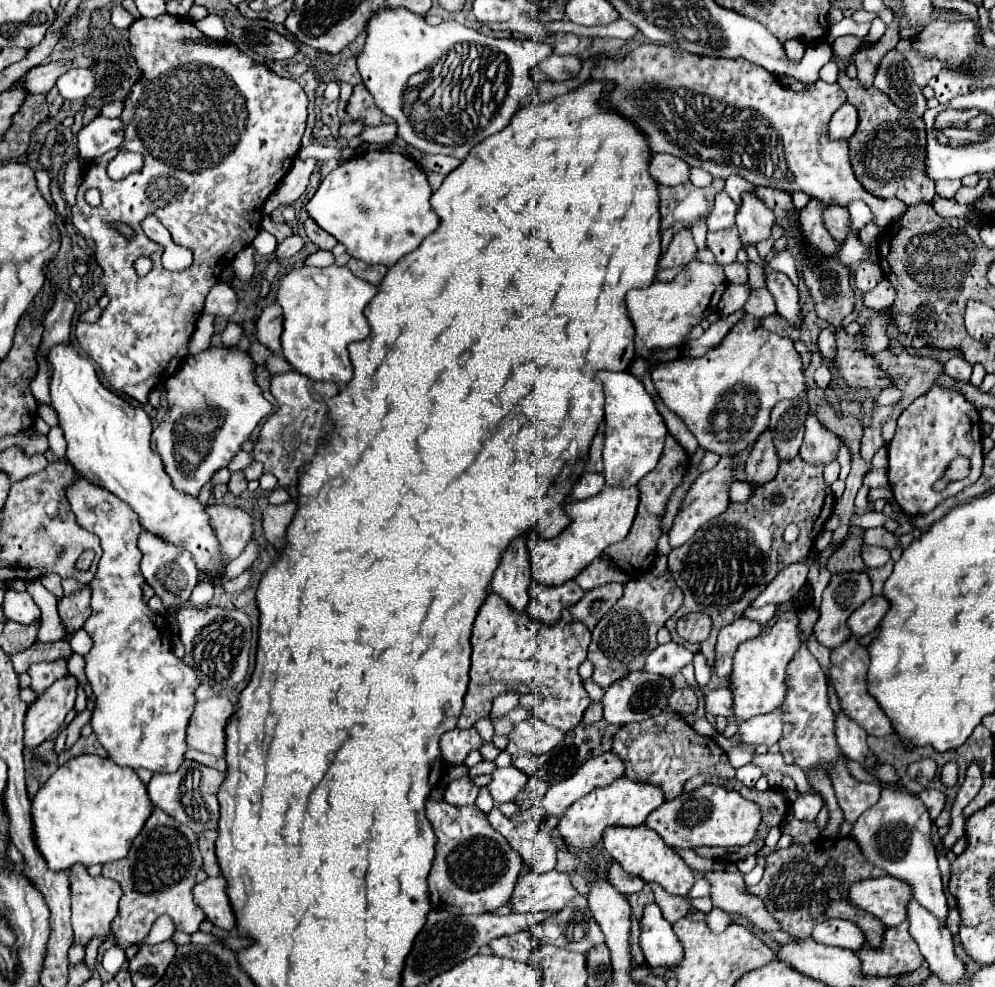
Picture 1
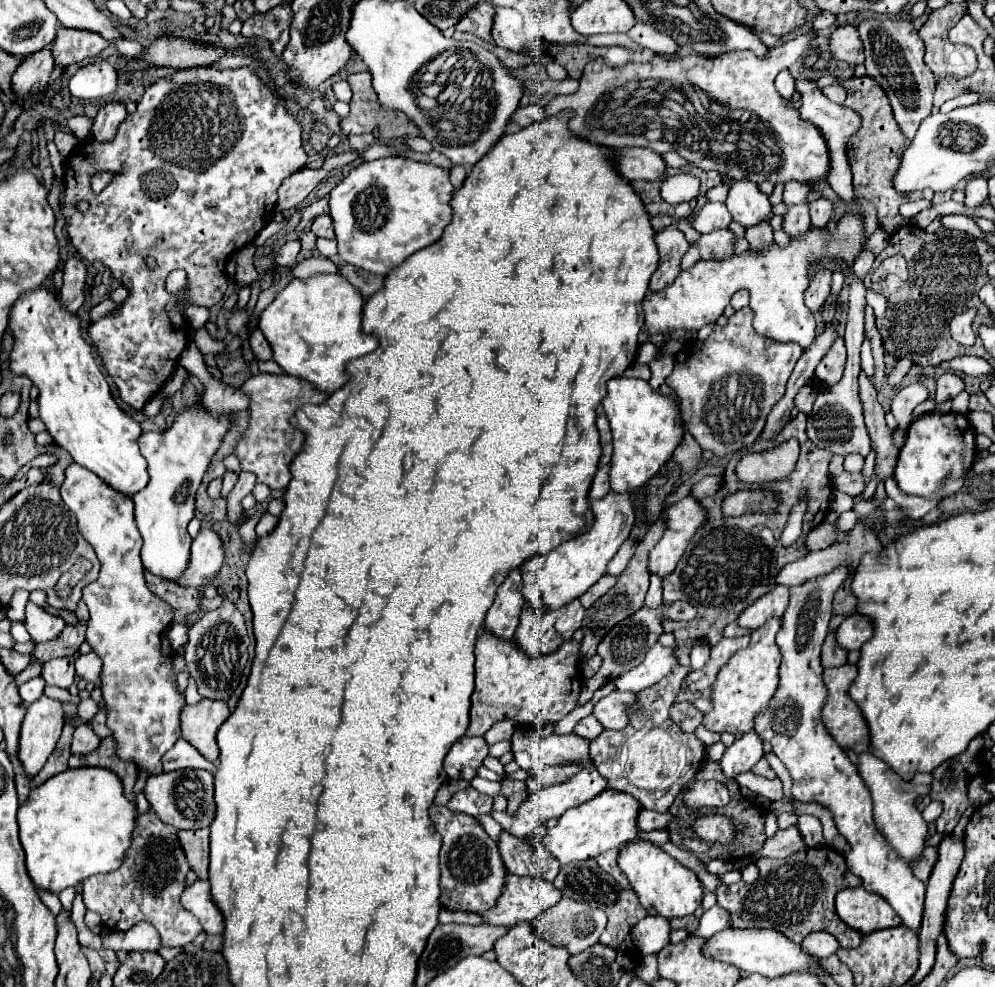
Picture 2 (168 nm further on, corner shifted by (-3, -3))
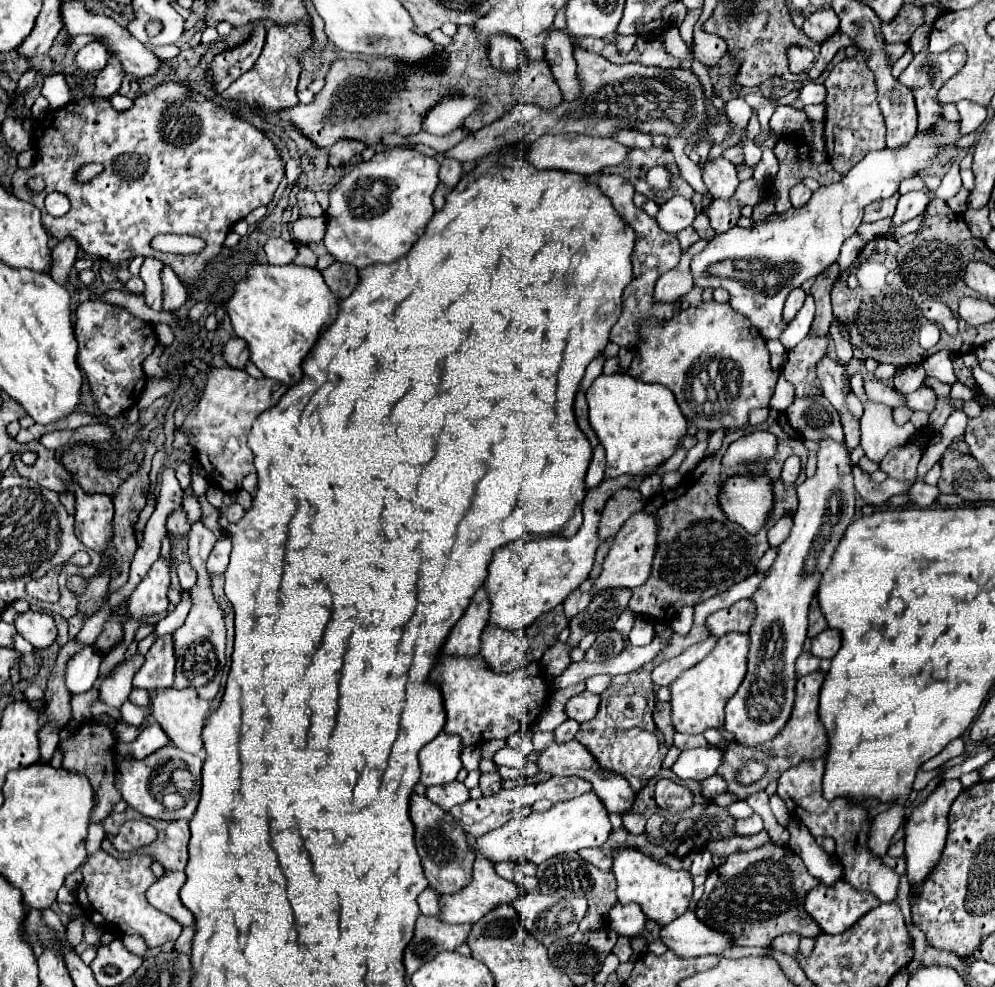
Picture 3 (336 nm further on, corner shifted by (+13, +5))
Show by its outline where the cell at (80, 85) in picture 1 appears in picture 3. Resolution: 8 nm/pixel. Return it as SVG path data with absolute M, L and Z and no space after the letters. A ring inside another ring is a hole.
M90 42L86 48L82 48L76 54L74 62L82 74L96 74L96 72L104 70L104 66L108 62L108 54L104 52L104 48L98 42Z

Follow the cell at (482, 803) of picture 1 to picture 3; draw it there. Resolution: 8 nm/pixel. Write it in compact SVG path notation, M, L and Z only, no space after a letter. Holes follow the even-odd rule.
M480 854L476 858L476 862L474 862L472 882L464 890L460 890L460 892L456 892L452 896L442 896L440 898L440 920L448 922L448 924L474 924L484 914L488 914L490 910L494 910L496 906L512 904L520 896L522 896L522 892L518 890L518 886L512 884L512 882L508 882L508 880L504 880L504 878L500 878L496 874L496 870L494 870L494 864Z

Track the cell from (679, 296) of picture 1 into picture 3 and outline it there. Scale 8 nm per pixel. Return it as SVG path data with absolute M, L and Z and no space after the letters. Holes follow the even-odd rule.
M942 116L928 130L916 132L910 144L868 152L866 158L842 178L842 182L818 188L806 206L790 208L784 214L770 216L752 228L734 226L728 232L718 234L690 262L694 286L702 290L718 286L726 288L730 294L729 304L738 314L746 316L766 340L780 340L782 332L788 328L788 322L782 318L788 292L792 292L796 286L802 286L808 278L818 276L824 268L838 260L842 244L862 224L864 206L878 198L890 198L898 192L902 180L930 170L932 164L940 162L950 150L958 148L960 138L960 122L950 122ZM724 260L732 262L734 274L710 276L708 268Z

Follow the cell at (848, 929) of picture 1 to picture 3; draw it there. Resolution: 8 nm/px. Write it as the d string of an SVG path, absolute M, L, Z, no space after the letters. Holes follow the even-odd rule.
M790 932L790 934L782 934L780 938L776 938L774 942L772 942L772 946L776 948L776 950L780 950L780 952L784 952L784 954L796 954L798 952L798 944L800 944L800 934L796 934L796 932Z

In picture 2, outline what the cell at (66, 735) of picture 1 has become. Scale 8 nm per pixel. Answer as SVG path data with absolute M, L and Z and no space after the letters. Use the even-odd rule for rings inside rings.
M100 708L100 712L90 720L90 726L94 728L94 732L96 732L100 738L106 738L106 736L112 734L112 732L106 728L106 710L104 710L104 708Z

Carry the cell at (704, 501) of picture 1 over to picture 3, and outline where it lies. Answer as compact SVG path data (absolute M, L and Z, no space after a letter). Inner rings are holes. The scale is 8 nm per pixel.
M644 508L632 514L620 532L614 538L614 544L604 560L602 574L596 578L594 590L604 590L604 588L636 588L642 586L650 576L652 576L652 562L656 554L656 542L658 542L658 522L654 514L646 512Z

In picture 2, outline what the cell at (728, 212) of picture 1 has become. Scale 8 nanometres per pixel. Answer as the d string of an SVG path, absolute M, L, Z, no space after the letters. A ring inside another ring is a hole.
M710 202L692 218L692 228L700 234L708 234L718 228L728 228L730 220L732 220L732 216L728 214L726 204Z

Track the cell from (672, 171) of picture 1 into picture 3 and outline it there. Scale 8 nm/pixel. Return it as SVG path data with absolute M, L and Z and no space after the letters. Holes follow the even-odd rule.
M546 134L544 138L538 138L534 144L530 144L530 150L526 154L528 162L536 168L558 168L568 170L576 174L596 174L606 166L618 166L626 160L628 150L614 138L592 138L584 134Z

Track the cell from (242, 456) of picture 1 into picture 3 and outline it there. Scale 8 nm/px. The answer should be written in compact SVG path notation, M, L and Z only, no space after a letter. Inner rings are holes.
M192 492L190 496L184 496L182 506L184 506L184 510L186 510L190 522L196 522L196 520L202 518L202 506L200 506L200 502L198 502L198 494Z

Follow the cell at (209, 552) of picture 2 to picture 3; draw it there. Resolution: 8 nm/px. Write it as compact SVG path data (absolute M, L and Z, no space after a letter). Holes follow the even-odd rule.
M172 556L170 558L158 558L146 578L136 586L132 592L128 606L132 618L142 618L146 614L166 612L168 610L168 588L170 588L170 568L172 568Z

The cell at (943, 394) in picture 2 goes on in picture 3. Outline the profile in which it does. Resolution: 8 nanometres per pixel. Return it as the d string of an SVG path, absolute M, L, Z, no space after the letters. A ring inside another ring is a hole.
M922 384L914 394L908 394L904 398L906 398L908 408L912 408L912 410L924 410L924 412L932 414L934 408L936 408L936 394L926 384Z

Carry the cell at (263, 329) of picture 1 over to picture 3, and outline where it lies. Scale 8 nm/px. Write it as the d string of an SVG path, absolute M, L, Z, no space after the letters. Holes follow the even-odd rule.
M230 338L226 344L224 344L224 350L222 350L222 356L224 360L234 366L234 368L244 368L244 364L250 360L250 350L246 346L246 340L242 338Z

